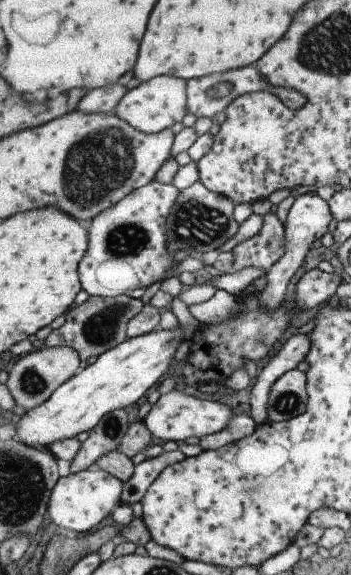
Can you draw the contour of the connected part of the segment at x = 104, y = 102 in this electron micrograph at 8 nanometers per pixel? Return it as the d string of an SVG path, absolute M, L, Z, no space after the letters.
M117 83L109 84L86 91L86 94L77 102L78 112L82 114L111 114L116 110L116 104L126 94L127 89Z

